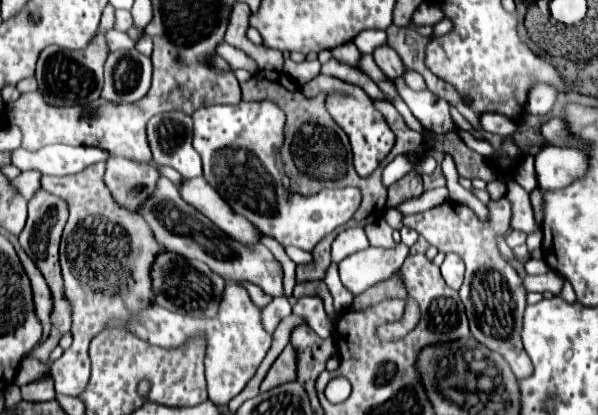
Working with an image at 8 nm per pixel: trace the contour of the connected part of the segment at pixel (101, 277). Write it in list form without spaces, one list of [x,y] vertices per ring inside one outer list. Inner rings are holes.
[[[94,163],[76,175],[42,177],[42,187],[66,199],[70,209],[60,245],[60,265],[66,295],[72,303],[74,341],[64,355],[52,363],[52,377],[56,393],[60,395],[78,395],[84,389],[84,383],[88,383],[88,343],[104,329],[104,323],[108,319],[128,319],[152,303],[148,263],[152,263],[158,243],[152,229],[140,215],[132,215],[130,211],[116,207],[102,181],[104,169],[106,163]]]

